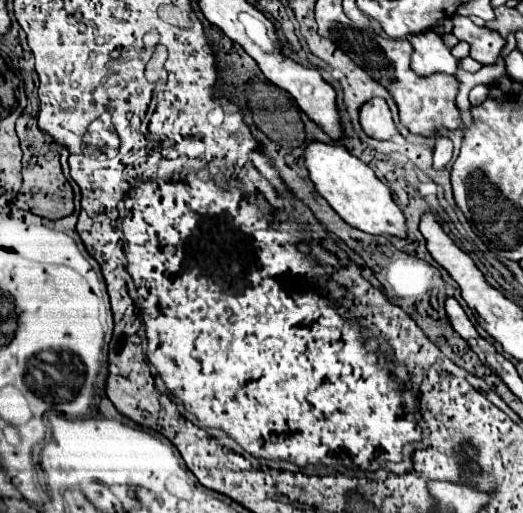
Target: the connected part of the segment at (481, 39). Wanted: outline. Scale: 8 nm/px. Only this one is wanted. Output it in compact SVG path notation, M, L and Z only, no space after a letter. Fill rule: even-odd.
M453 16L451 20L455 24L453 34L471 46L473 60L481 62L483 66L491 66L499 60L505 40L497 32L489 28L479 28L469 18L463 18L463 16Z

